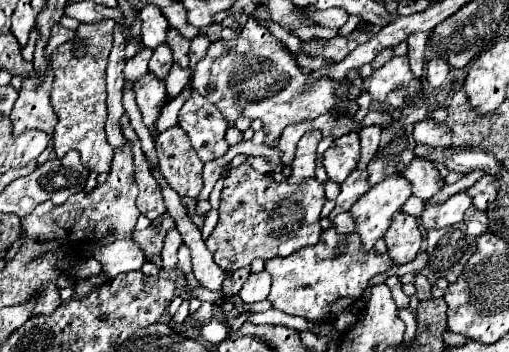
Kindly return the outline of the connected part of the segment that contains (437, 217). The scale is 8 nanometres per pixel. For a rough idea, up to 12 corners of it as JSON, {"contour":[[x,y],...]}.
{"contour":[[453,194],[421,214],[425,230],[449,228],[463,222],[463,214],[473,206],[465,194]]}

